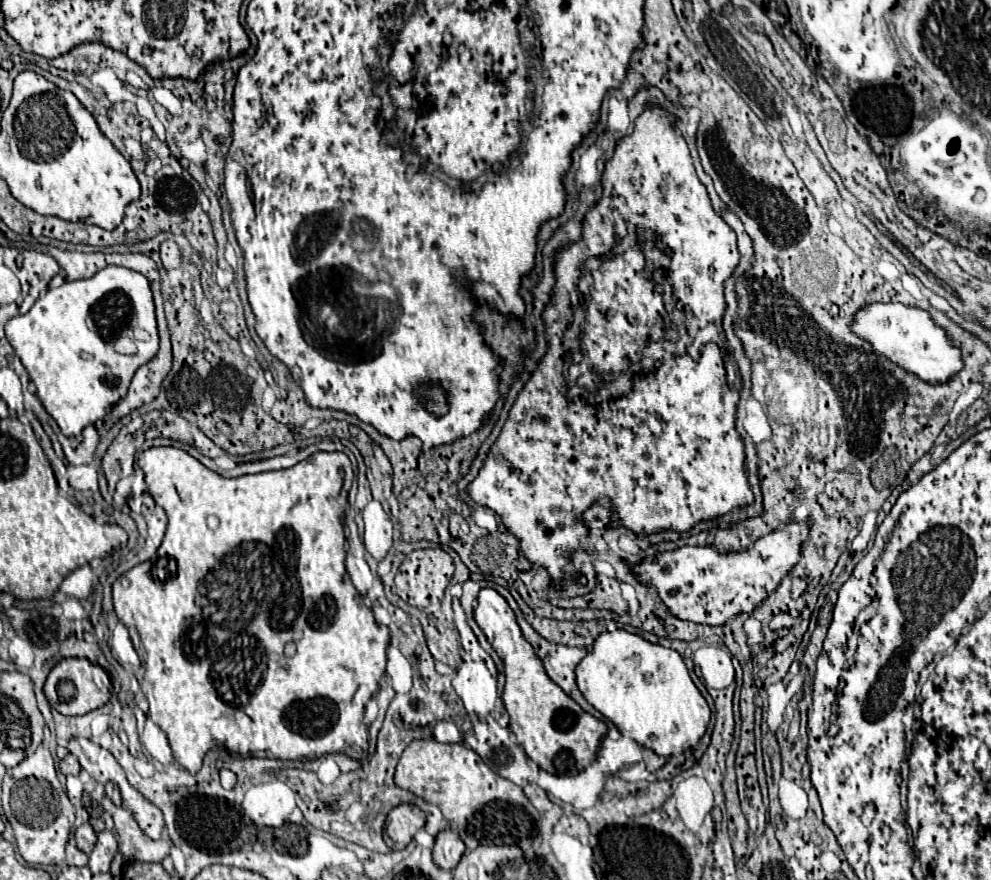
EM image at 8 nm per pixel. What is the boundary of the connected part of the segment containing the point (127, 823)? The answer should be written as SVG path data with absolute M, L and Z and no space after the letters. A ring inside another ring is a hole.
M102 799L100 805L112 815L118 831L118 847L126 861L154 861L160 863L168 853L172 841L148 839L138 827L134 815L122 807L116 807L110 799Z

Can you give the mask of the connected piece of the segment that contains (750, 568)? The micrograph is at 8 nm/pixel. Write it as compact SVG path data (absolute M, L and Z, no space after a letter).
M796 511L796 521L780 527L774 533L758 539L748 551L722 555L712 547L682 547L672 553L664 553L664 561L648 557L640 565L634 565L634 573L646 585L652 585L660 599L670 607L678 619L724 625L734 615L746 611L752 613L780 583L784 575L800 559L800 543L806 537L806 515Z

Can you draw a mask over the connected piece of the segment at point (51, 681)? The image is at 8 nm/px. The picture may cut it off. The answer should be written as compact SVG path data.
M78 657L62 659L50 671L46 685L44 685L46 699L62 715L86 715L88 711L98 709L104 703L108 703L112 695L110 691L112 691L112 683L110 683L108 673L100 665L92 665L88 659L78 659Z

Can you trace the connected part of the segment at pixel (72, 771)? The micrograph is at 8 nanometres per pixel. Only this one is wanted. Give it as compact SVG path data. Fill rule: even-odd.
M74 755L64 757L64 759L60 761L60 771L62 771L64 775L78 775L78 773L80 773L80 763L78 763L78 759L76 759Z

